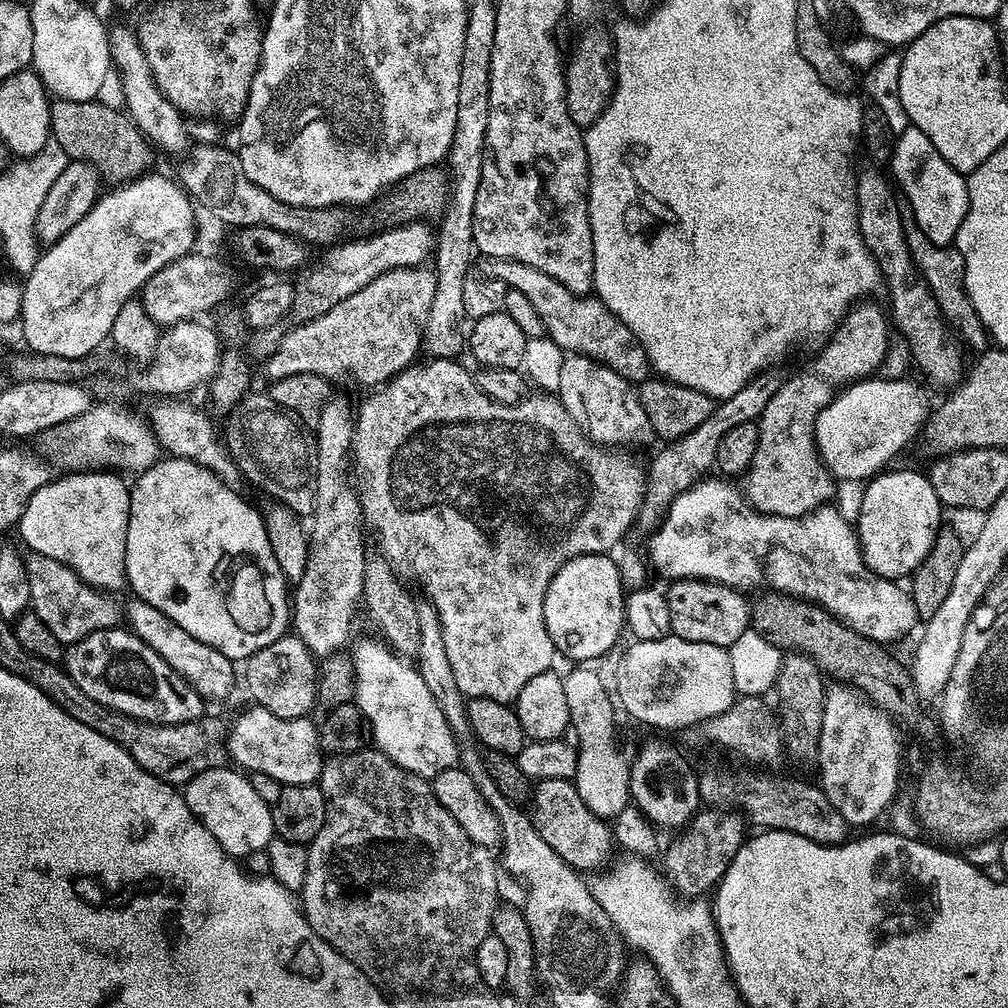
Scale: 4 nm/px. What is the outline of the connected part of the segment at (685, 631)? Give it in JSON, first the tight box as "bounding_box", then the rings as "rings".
{"bounding_box":[667,580,750,649],"rings":[[[673,580],[667,585],[671,635],[690,642],[710,642],[729,649],[750,627],[750,600],[743,591],[710,580]]]}

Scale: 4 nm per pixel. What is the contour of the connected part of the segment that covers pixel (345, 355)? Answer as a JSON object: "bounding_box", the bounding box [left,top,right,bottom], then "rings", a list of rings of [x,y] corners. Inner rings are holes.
{"bounding_box":[272,267,436,390],"rings":[[[431,267],[399,268],[390,270],[374,282],[362,286],[358,294],[350,294],[338,306],[320,316],[312,316],[305,324],[292,328],[274,346],[272,354],[276,364],[280,364],[280,372],[276,372],[276,380],[286,378],[290,374],[318,374],[323,380],[349,380],[352,384],[361,384],[364,390],[372,390],[383,386],[404,371],[412,367],[416,356],[422,352],[424,343],[424,327],[430,314],[430,302],[434,302],[436,274]]]}

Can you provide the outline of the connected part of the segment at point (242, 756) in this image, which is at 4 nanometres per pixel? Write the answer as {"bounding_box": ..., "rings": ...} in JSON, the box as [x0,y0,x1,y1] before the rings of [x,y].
{"bounding_box":[226,706,322,785],"rings":[[[248,706],[226,732],[231,763],[249,773],[268,774],[282,785],[317,783],[322,767],[322,741],[317,725],[310,721],[308,718],[278,718],[278,714],[270,714],[270,710]]]}

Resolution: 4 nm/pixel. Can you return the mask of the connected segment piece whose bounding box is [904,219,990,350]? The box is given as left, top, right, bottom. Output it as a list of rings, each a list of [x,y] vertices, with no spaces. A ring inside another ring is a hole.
[[[909,219],[904,225],[906,245],[909,253],[920,272],[920,277],[926,282],[934,302],[938,306],[940,316],[945,325],[953,333],[960,332],[960,336],[975,350],[984,350],[989,347],[990,337],[984,327],[984,323],[978,318],[970,298],[964,293],[964,259],[958,249],[952,244],[935,244],[922,234],[918,222]]]

